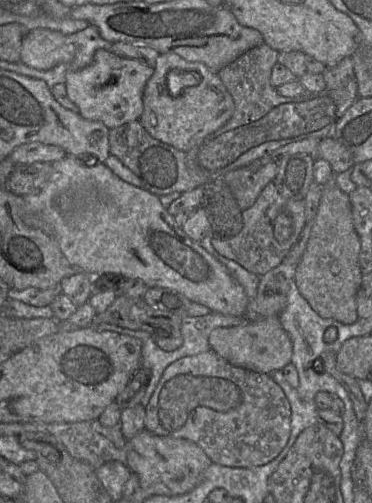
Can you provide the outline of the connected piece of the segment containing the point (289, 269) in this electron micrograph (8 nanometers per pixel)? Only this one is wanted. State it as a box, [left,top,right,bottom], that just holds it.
[208,261,298,374]

